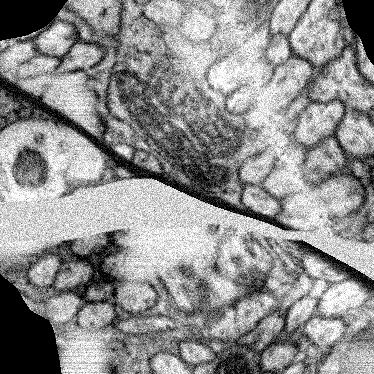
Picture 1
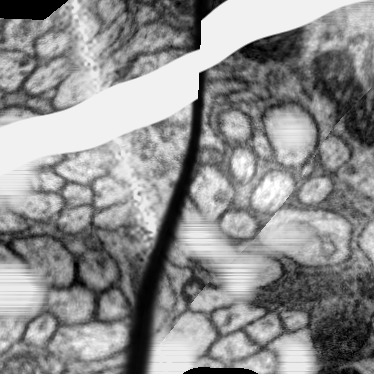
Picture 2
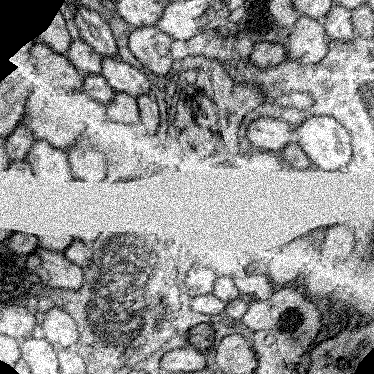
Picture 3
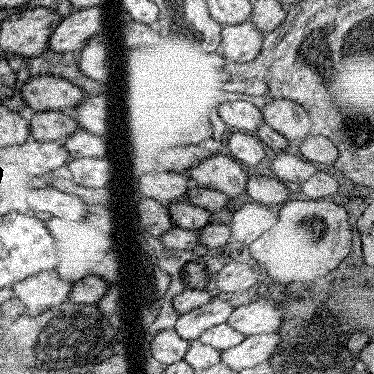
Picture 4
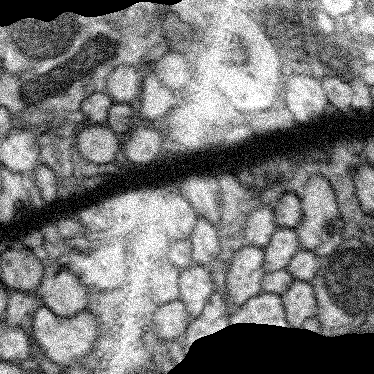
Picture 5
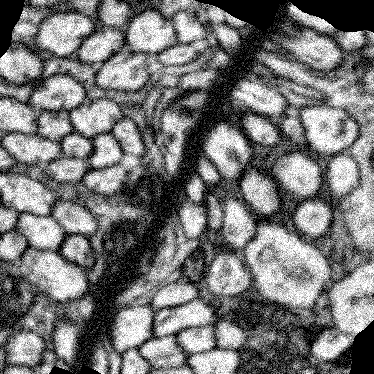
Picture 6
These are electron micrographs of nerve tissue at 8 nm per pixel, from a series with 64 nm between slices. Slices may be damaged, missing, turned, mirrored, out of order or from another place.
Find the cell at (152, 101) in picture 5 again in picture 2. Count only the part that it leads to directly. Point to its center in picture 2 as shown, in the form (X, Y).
(274, 191)

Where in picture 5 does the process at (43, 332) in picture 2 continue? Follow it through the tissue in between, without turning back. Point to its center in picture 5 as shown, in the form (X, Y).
(304, 265)

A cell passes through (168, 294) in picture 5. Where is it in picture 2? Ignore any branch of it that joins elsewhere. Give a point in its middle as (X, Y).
(43, 180)

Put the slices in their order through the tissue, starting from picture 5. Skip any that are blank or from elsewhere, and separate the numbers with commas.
5, 1, 4, 3, 6, 2

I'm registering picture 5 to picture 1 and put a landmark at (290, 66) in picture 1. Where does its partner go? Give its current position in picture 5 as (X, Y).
(252, 290)

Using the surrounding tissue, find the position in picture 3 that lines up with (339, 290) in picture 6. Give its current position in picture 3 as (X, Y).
(315, 348)

